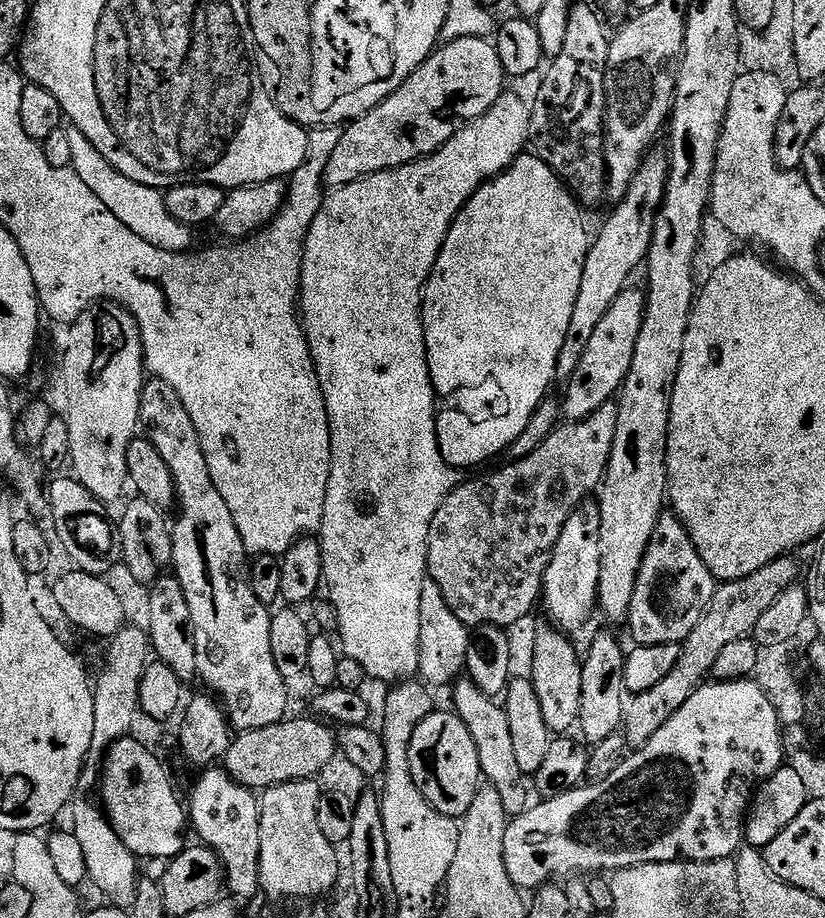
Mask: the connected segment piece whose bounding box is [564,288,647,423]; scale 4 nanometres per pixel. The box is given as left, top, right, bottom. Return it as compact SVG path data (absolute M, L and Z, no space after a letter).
M627 288L620 292L619 297L611 304L610 310L603 315L593 337L590 338L589 345L583 351L578 366L567 381L569 384L564 396L567 421L576 423L585 420L619 395L633 362L634 347L637 345L638 334L641 333L644 321L646 301L647 297L641 289L638 291Z

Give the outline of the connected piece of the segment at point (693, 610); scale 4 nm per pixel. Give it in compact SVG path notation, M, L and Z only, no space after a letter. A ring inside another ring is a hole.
M662 514L650 546L638 570L634 598L630 602L626 628L632 631L637 645L680 644L698 626L698 618L708 609L718 581L702 562L686 526L675 514Z

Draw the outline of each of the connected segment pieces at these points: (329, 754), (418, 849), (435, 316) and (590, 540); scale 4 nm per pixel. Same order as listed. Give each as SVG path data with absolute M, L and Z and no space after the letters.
M285 718L274 726L262 726L262 730L241 732L235 737L226 757L226 771L231 780L236 780L244 788L263 790L279 784L289 784L295 780L310 780L319 777L319 772L338 756L336 732L328 729L327 723L319 719L291 720Z
M400 682L391 689L392 692L384 700L384 728L382 727L382 735L384 737L384 745L386 746L386 766L382 783L384 783L384 792L382 791L382 799L380 809L382 810L382 822L386 826L386 846L390 846L390 875L394 878L394 894L430 894L433 892L437 897L441 895L442 889L445 887L448 879L448 871L454 862L454 854L458 854L458 838L460 837L460 824L453 817L442 814L438 810L434 810L434 806L430 806L430 802L426 802L426 798L422 798L422 794L418 790L418 786L414 786L414 778L410 774L410 738L414 734L414 730L418 730L418 726L422 721L434 711L432 704L432 696L427 687L423 683L417 682Z
M522 154L519 158L512 163L504 172L501 172L499 176L493 176L491 180L487 181L483 186L476 191L473 196L468 199L464 209L460 211L454 218L454 222L450 226L448 231L448 237L446 242L442 246L442 250L438 254L438 262L434 262L434 266L430 270L430 278L426 282L424 287L424 306L420 309L422 314L422 322L424 323L424 337L426 338L426 354L428 355L428 369L430 370L430 378L432 379L432 385L436 388L436 395L442 401L442 407L439 409L436 418L436 433L438 434L438 446L442 450L442 458L450 465L450 467L457 470L463 470L463 468L476 468L479 464L484 464L487 460L492 460L499 457L510 446L510 442L514 442L521 434L522 430L526 430L526 426L532 420L532 416L538 410L541 403L543 403L545 397L549 395L552 380L557 379L556 367L560 361L560 355L562 354L562 342L566 342L566 330L570 330L570 318L574 314L574 302L578 302L578 286L582 286L582 270L584 269L584 263L588 257L588 249L590 247L590 235L584 229L584 220L580 217L582 213L581 205L578 203L575 196L568 191L567 184L556 175L556 171L550 166L546 166L546 162L542 162L534 154Z
M588 498L572 509L572 517L566 522L556 547L552 549L543 569L544 591L542 604L548 607L547 619L565 633L572 634L595 613L598 608L600 591L600 505Z

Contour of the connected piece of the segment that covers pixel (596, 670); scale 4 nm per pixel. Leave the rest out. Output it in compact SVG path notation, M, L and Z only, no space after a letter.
M604 632L592 640L588 648L588 656L583 657L582 663L582 706L580 707L580 723L578 732L584 735L583 743L588 746L595 746L606 742L606 738L617 735L621 731L624 722L624 706L626 703L626 689L624 686L624 661L626 648L623 648L610 633Z

